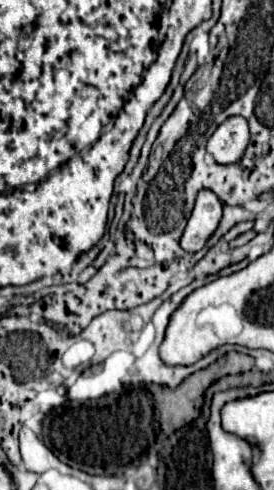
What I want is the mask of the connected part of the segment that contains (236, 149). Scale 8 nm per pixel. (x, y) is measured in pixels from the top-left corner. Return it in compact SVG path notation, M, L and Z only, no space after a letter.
M241 116L227 118L211 136L207 152L215 158L217 164L235 164L243 158L245 148L249 146L249 126Z

